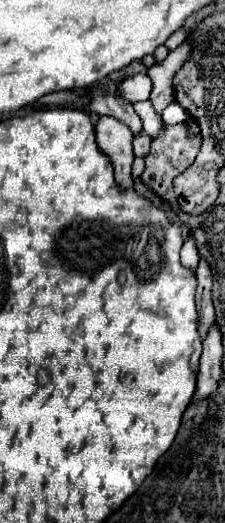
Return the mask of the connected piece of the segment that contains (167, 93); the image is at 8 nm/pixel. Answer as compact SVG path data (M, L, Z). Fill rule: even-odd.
M185 40L179 48L169 52L169 56L163 62L159 62L148 70L148 76L153 84L149 100L157 114L161 114L165 106L175 98L173 96L173 76L191 58L189 46L191 46L191 40Z

